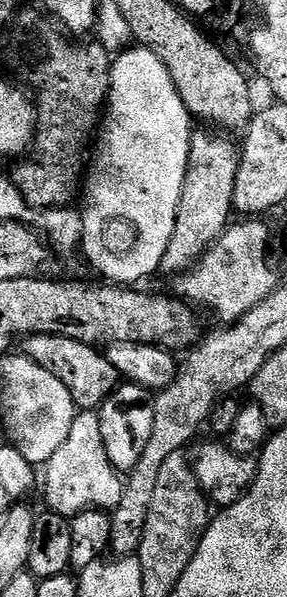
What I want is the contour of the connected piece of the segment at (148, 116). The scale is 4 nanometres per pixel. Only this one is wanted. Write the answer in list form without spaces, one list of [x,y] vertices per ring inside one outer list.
[[[132,46],[114,57],[111,66],[111,89],[107,95],[105,115],[101,120],[101,127],[97,132],[97,139],[93,144],[93,155],[89,160],[89,167],[85,172],[85,183],[81,188],[81,215],[83,218],[83,243],[81,252],[87,255],[87,260],[100,272],[104,281],[116,286],[135,286],[138,280],[159,272],[159,263],[165,258],[165,250],[169,246],[169,238],[173,238],[173,226],[177,222],[177,206],[181,202],[181,190],[185,186],[185,170],[189,162],[189,146],[193,131],[193,117],[187,112],[187,107],[181,102],[177,90],[173,86],[173,78],[169,78],[169,70],[148,48]]]

